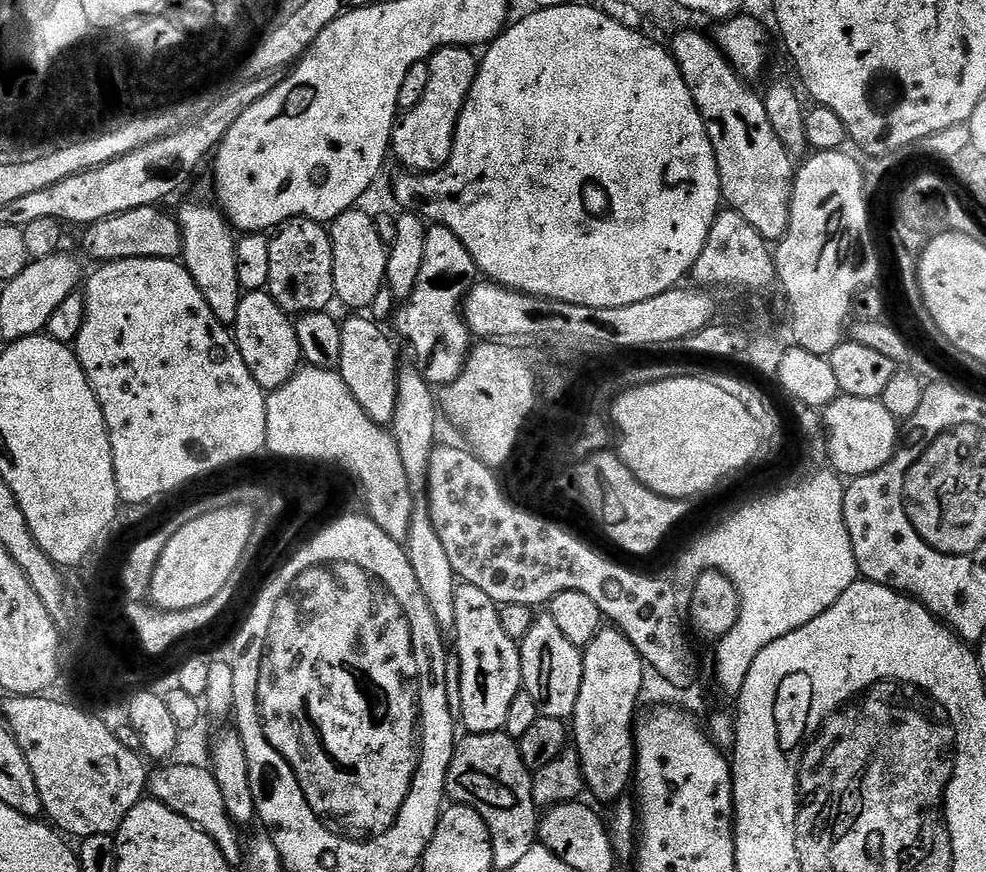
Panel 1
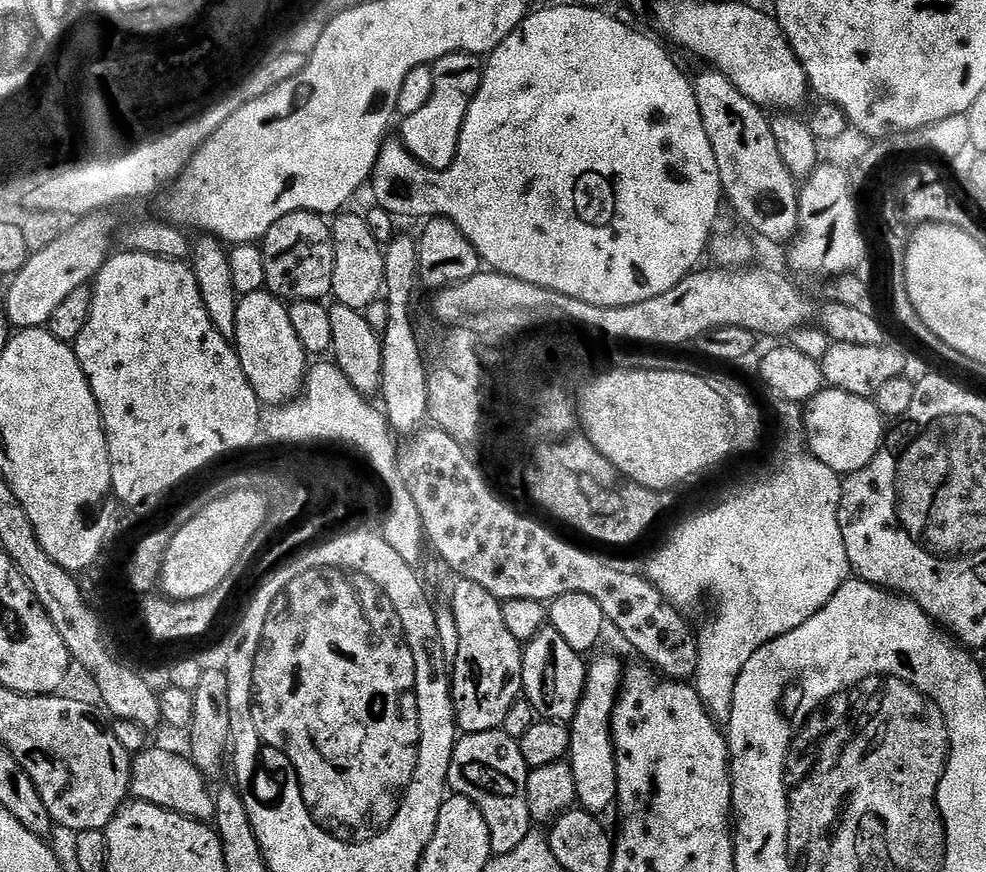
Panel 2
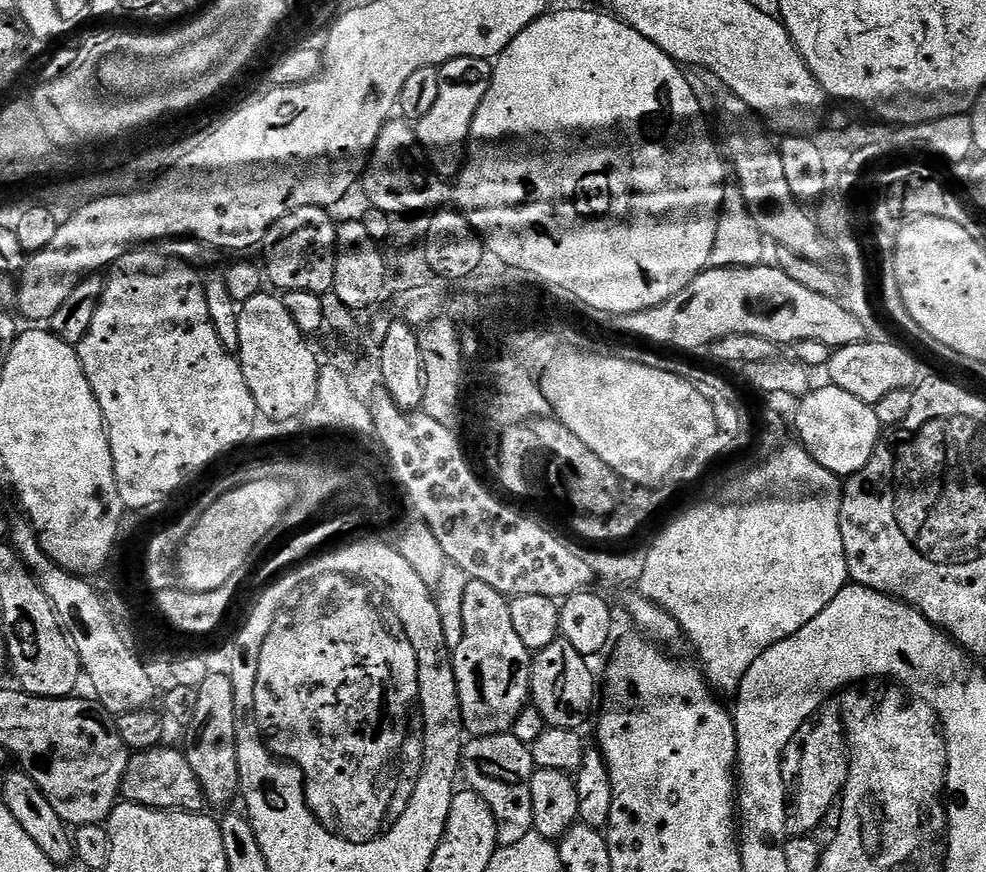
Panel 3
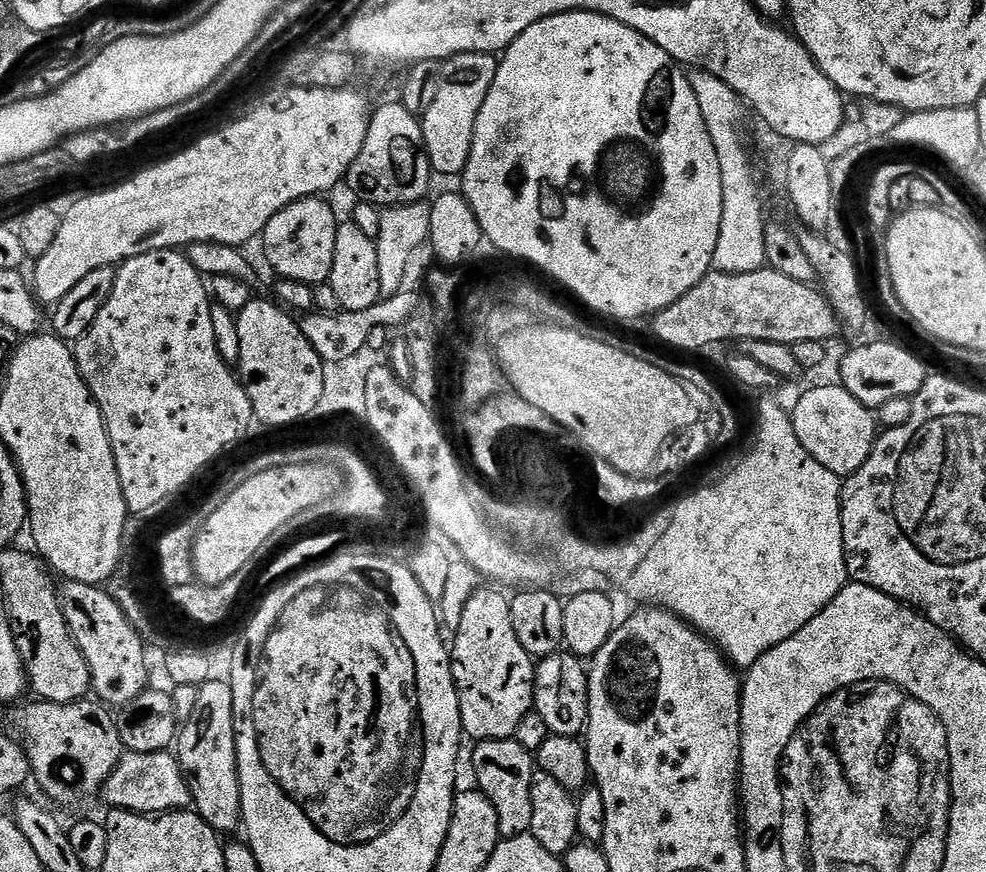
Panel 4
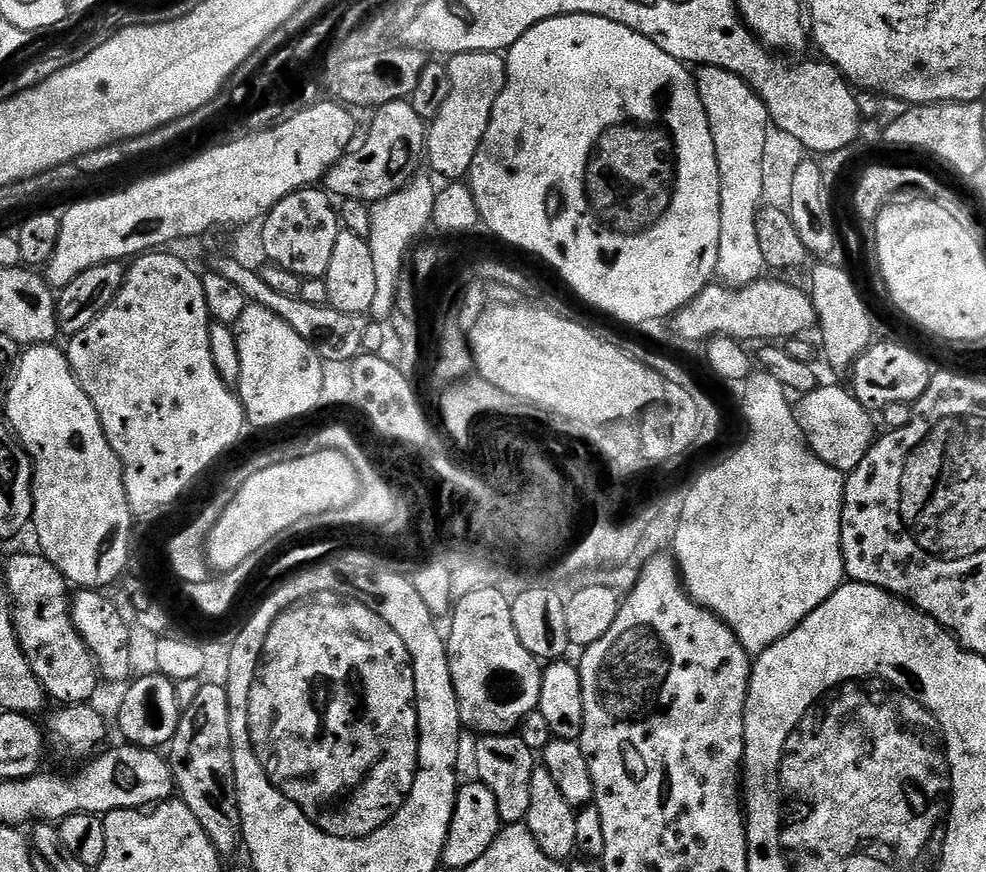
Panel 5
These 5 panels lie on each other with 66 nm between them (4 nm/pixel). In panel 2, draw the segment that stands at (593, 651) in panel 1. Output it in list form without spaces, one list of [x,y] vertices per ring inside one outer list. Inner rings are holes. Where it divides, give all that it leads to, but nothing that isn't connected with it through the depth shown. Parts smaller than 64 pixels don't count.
[[[600,656],[596,661],[587,665],[588,677],[584,693],[578,704],[576,716],[570,722],[570,750],[566,757],[567,763],[574,770],[574,788],[576,790],[576,804],[591,816],[603,817],[603,812],[608,812],[617,807],[616,795],[618,794],[618,762],[616,761],[616,747],[612,741],[612,715],[616,709],[616,701],[620,698],[620,688],[624,684],[626,664],[616,656]]]

